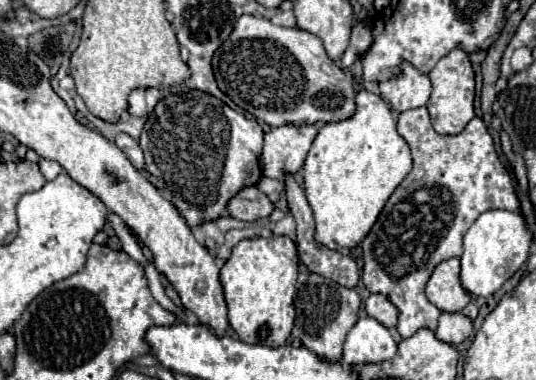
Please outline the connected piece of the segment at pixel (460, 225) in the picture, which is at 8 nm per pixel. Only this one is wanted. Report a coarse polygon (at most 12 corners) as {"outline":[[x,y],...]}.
{"outline":[[398,113],[414,169],[362,241],[362,281],[406,339],[488,209],[520,211],[480,117],[438,135]]}

